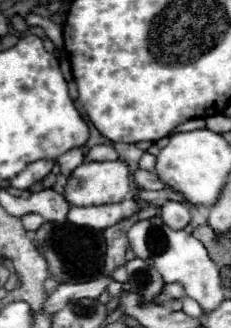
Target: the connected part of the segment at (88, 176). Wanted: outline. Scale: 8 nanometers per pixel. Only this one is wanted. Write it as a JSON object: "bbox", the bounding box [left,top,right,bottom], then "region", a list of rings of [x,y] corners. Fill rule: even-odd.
{"bbox":[64,160,130,206],"region":[[[122,160],[84,162],[64,186],[64,196],[72,206],[98,206],[130,196],[130,172]]]}

